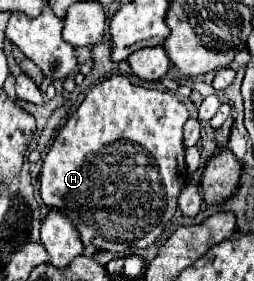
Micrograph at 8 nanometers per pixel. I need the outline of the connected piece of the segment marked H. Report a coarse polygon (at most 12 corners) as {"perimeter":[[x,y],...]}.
{"perimeter":[[102,80],[40,196],[86,248],[148,248],[188,172],[172,92]]}

